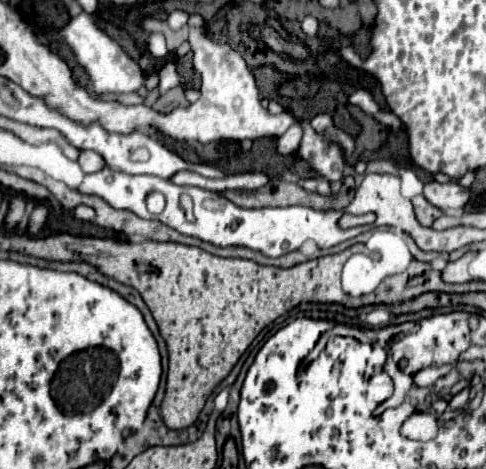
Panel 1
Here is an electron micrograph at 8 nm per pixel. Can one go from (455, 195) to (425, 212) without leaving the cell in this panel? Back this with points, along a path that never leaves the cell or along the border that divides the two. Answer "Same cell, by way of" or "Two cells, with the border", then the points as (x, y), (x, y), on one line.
Two cells, with the border (424, 196), (426, 197), (426, 200), (430, 202), (430, 204), (433, 204), (436, 208), (439, 208), (443, 212), (443, 215)

